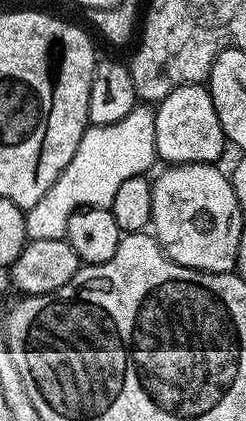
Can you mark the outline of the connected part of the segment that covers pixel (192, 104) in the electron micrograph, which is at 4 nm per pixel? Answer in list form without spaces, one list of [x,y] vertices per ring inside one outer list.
[[[193,84],[179,86],[170,92],[155,107],[154,140],[156,156],[161,163],[175,164],[215,164],[222,156],[225,136],[222,124],[218,124],[218,112],[214,112],[214,100],[207,85]]]

